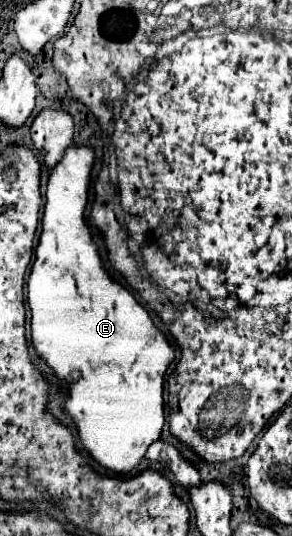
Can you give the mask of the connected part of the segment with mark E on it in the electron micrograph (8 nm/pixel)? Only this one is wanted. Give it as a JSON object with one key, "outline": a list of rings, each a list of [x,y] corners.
{"outline":[[[71,144],[69,150],[65,150],[65,156],[61,158],[61,164],[57,164],[49,176],[49,186],[47,186],[47,202],[45,202],[45,210],[43,210],[43,232],[35,250],[35,262],[29,274],[29,282],[27,282],[27,300],[29,300],[29,308],[31,308],[31,342],[33,342],[33,350],[35,356],[41,358],[47,368],[51,370],[51,374],[65,386],[67,390],[67,402],[65,402],[65,412],[67,416],[73,420],[77,432],[79,432],[79,440],[83,444],[83,448],[87,450],[87,454],[97,460],[99,466],[103,466],[105,470],[111,470],[115,474],[131,474],[145,458],[147,448],[159,440],[163,424],[165,424],[165,414],[163,414],[163,380],[165,380],[165,372],[169,368],[169,364],[175,358],[173,348],[169,346],[165,334],[155,328],[155,324],[151,322],[151,316],[147,314],[147,310],[135,300],[135,296],[123,288],[119,282],[115,282],[113,278],[109,278],[97,246],[93,244],[91,238],[91,230],[85,222],[85,206],[87,206],[87,190],[89,190],[89,172],[93,166],[93,150],[85,148],[85,146],[75,146]]]}

